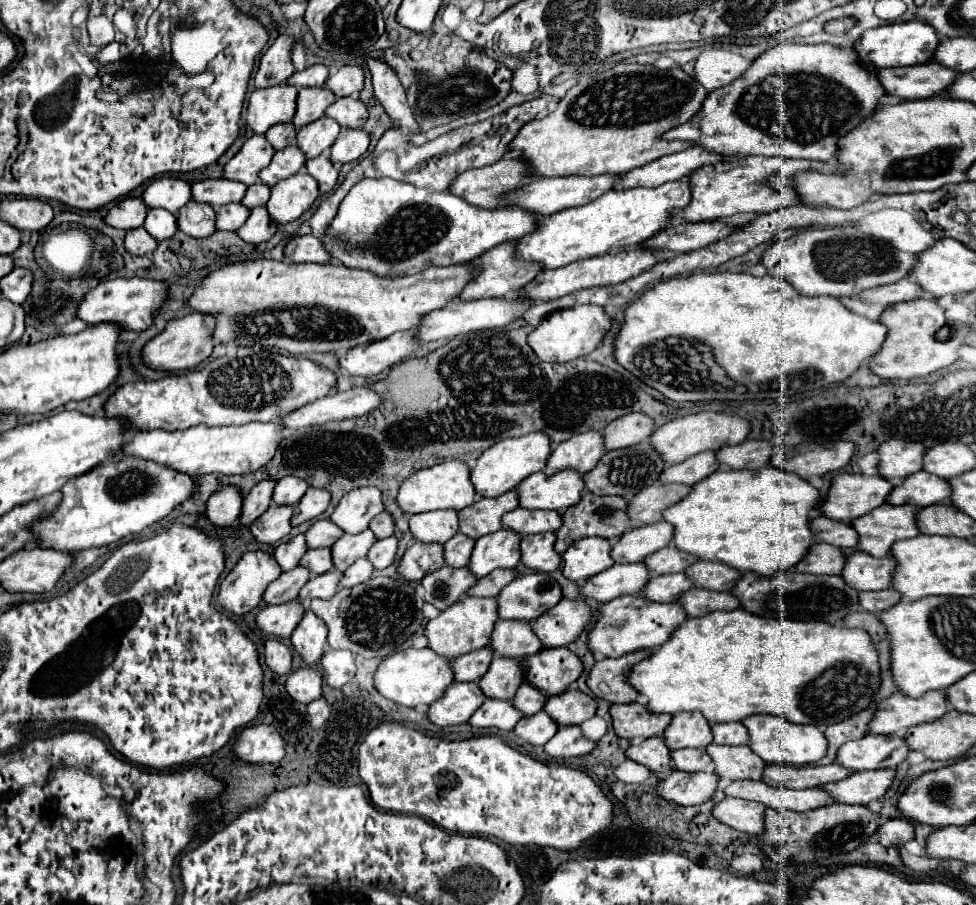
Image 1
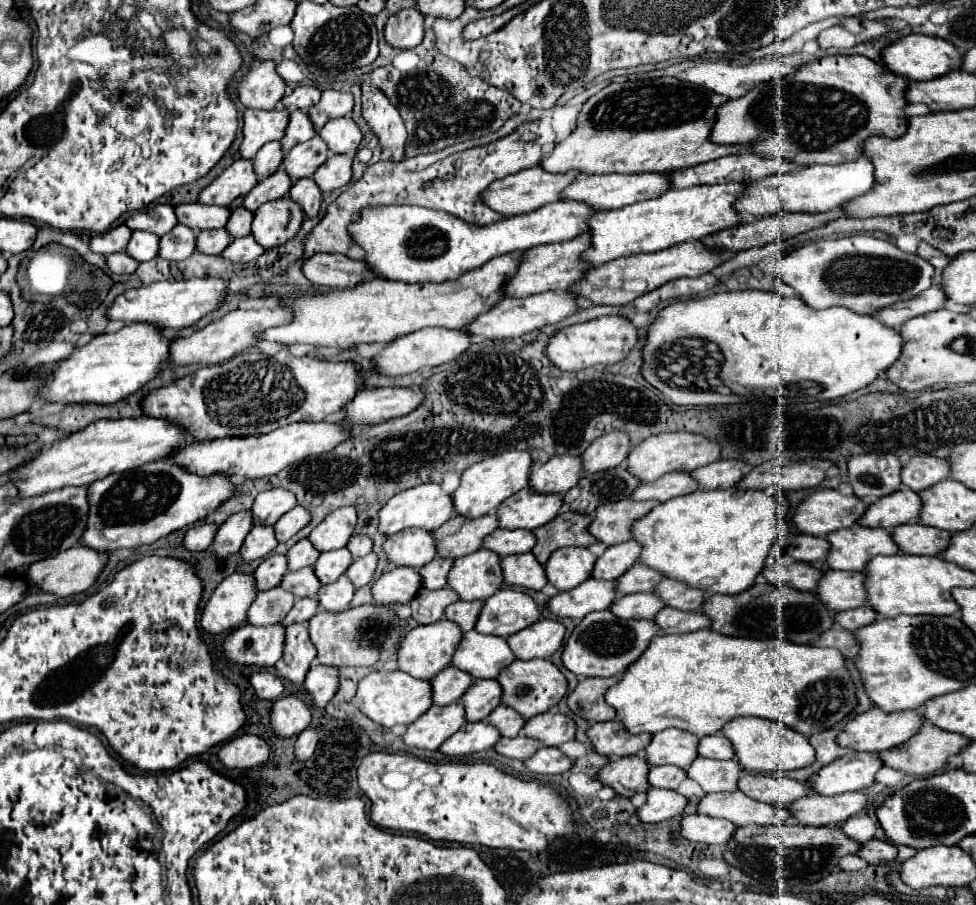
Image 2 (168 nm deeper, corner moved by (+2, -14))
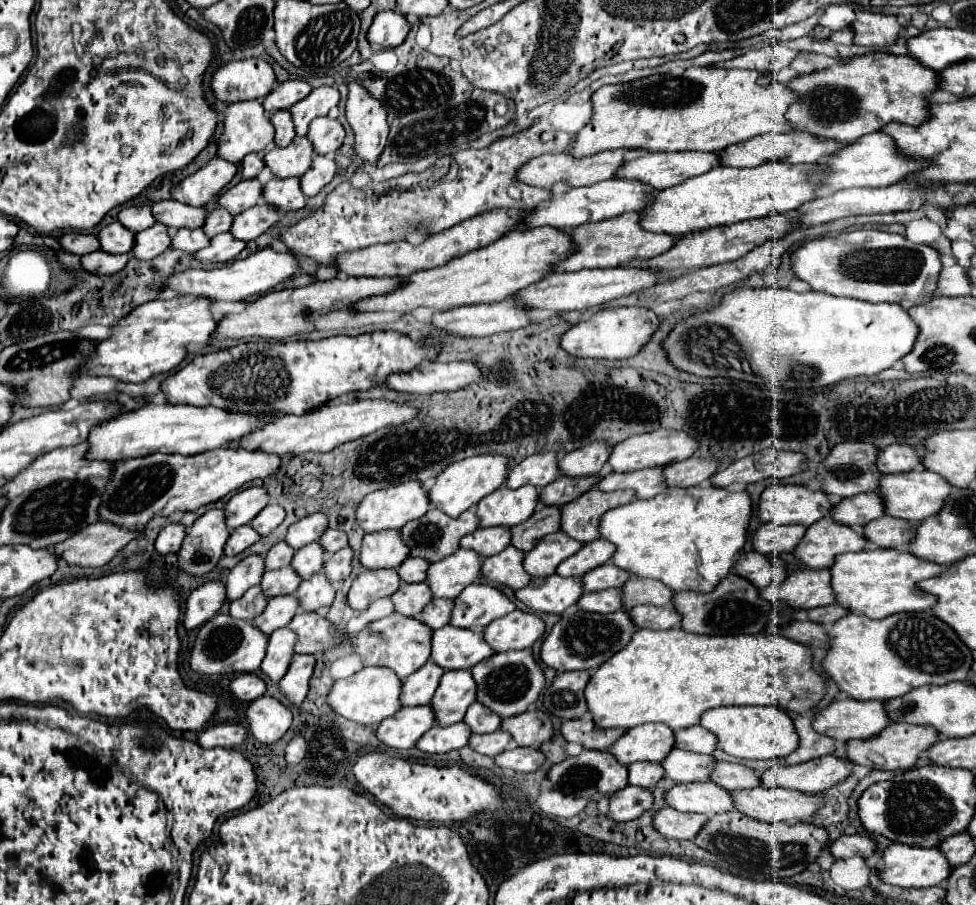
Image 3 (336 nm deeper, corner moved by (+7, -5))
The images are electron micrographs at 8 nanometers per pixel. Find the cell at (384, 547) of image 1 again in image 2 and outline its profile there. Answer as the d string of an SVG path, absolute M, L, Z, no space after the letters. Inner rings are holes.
M370 552L364 558L354 560L352 566L346 570L346 574L352 580L352 584L356 588L360 588L360 586L366 586L368 582L372 582L374 572L376 572L376 566L378 566L378 556L374 552Z

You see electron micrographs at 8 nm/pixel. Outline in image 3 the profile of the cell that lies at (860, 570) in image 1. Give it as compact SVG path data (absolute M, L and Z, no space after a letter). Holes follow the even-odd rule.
M797 569L779 585L773 583L761 591L767 601L785 601L795 609L813 609L835 601L831 575L827 569Z

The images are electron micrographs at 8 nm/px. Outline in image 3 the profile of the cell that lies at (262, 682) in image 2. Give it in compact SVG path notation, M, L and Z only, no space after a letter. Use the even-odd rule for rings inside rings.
M243 673L243 675L239 675L237 679L231 681L229 687L231 687L231 693L233 693L237 699L247 701L247 703L255 701L257 697L261 697L261 695L265 693L265 683L263 683L263 679L257 677L257 675L253 675L253 673Z

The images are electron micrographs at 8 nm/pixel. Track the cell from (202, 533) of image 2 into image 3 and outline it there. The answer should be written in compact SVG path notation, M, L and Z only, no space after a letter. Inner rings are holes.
M175 523L165 525L155 539L155 551L161 553L161 555L177 553L181 549L183 537L185 537L185 527L183 525L175 525Z

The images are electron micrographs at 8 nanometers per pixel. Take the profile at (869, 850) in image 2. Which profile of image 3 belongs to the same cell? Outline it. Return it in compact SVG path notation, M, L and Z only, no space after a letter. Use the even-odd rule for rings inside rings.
M841 835L829 843L829 851L835 859L849 859L853 855L869 857L875 851L875 841L865 835Z

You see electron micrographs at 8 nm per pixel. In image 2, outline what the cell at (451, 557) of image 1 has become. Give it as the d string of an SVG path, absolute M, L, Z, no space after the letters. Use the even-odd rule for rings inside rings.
M434 558L426 566L422 566L418 570L420 576L422 576L422 586L426 586L430 590L446 588L446 578L448 578L452 564L454 564L452 558Z

